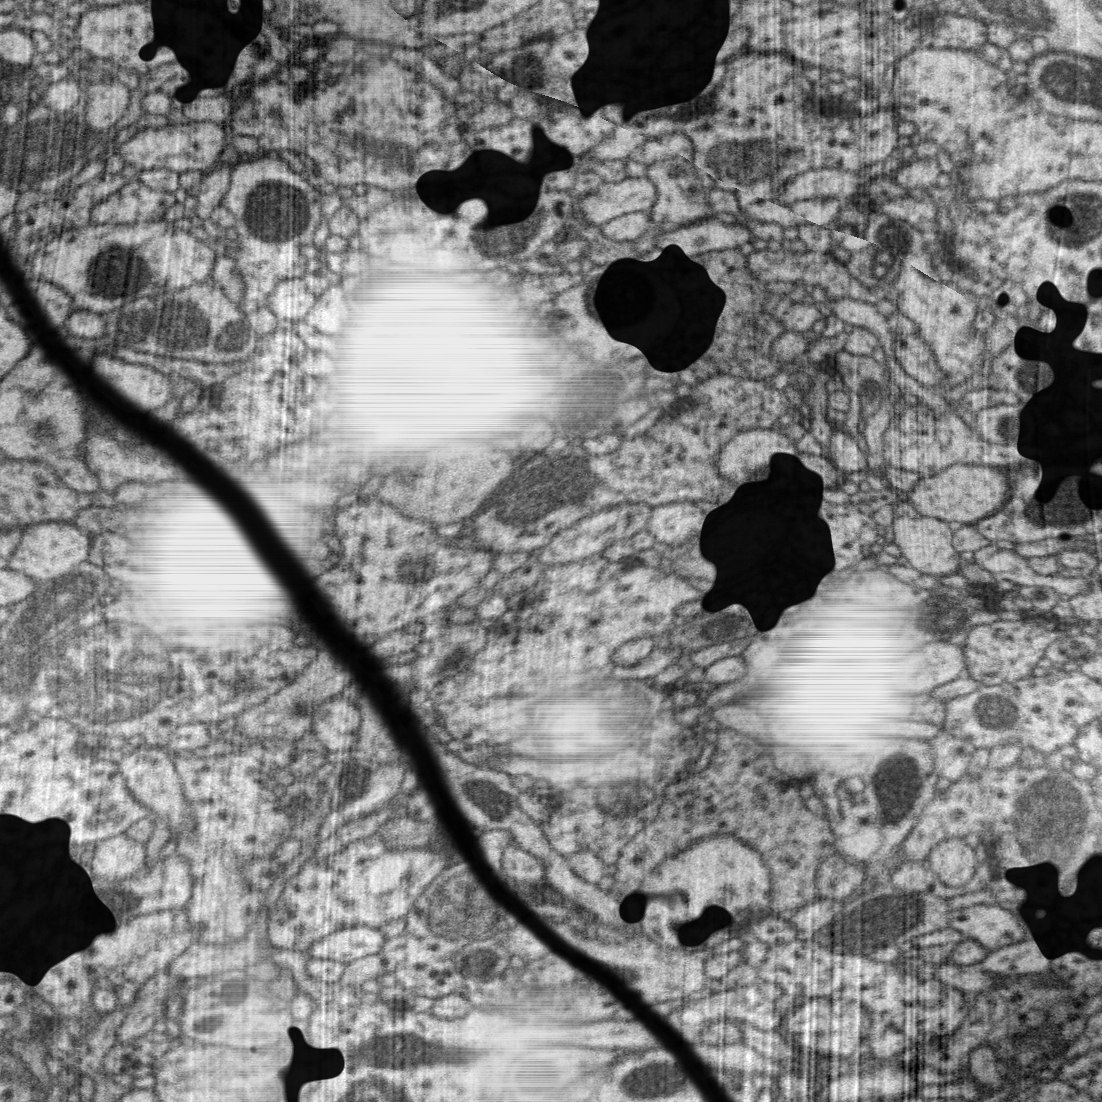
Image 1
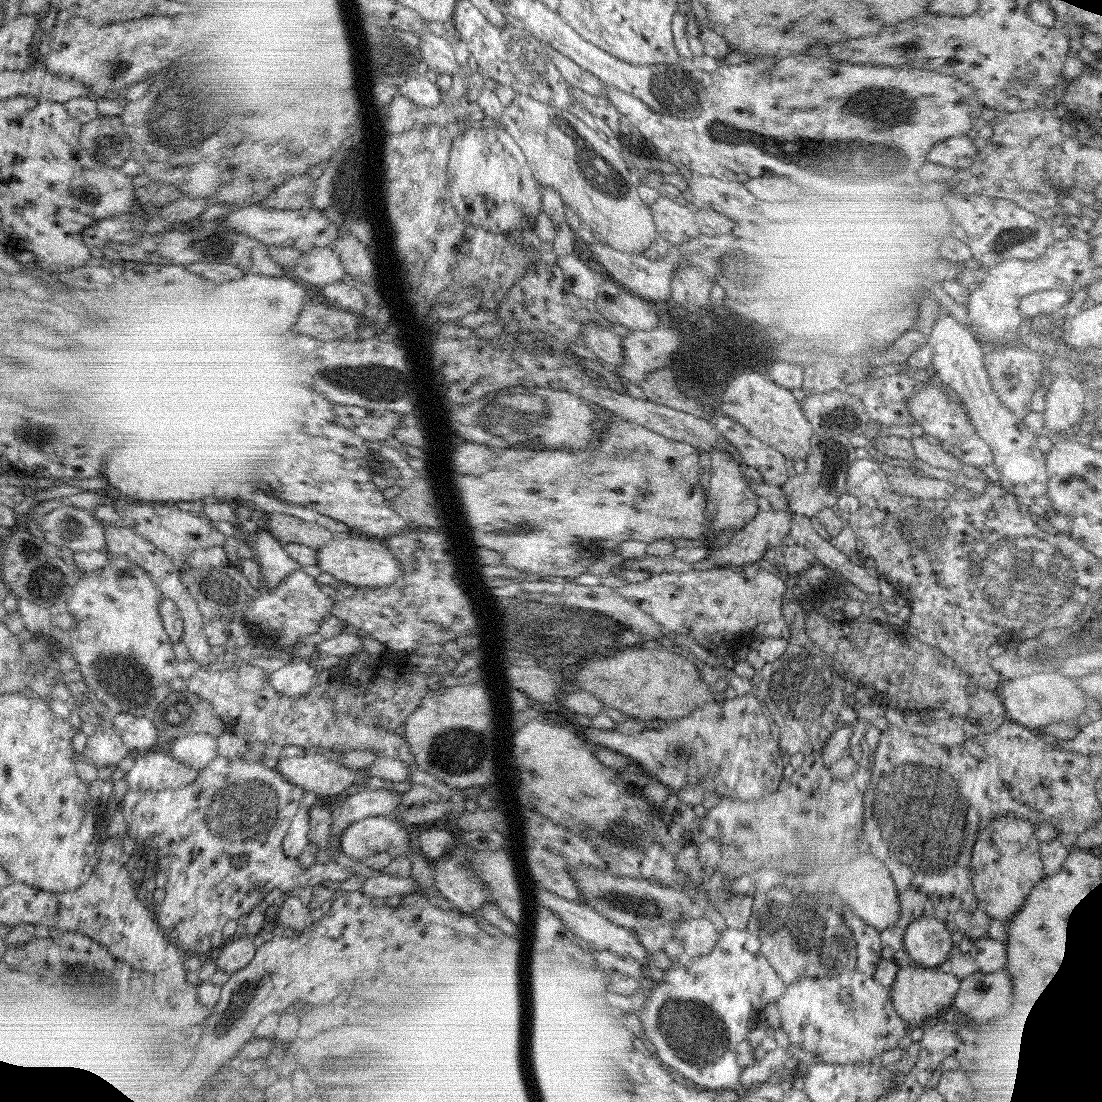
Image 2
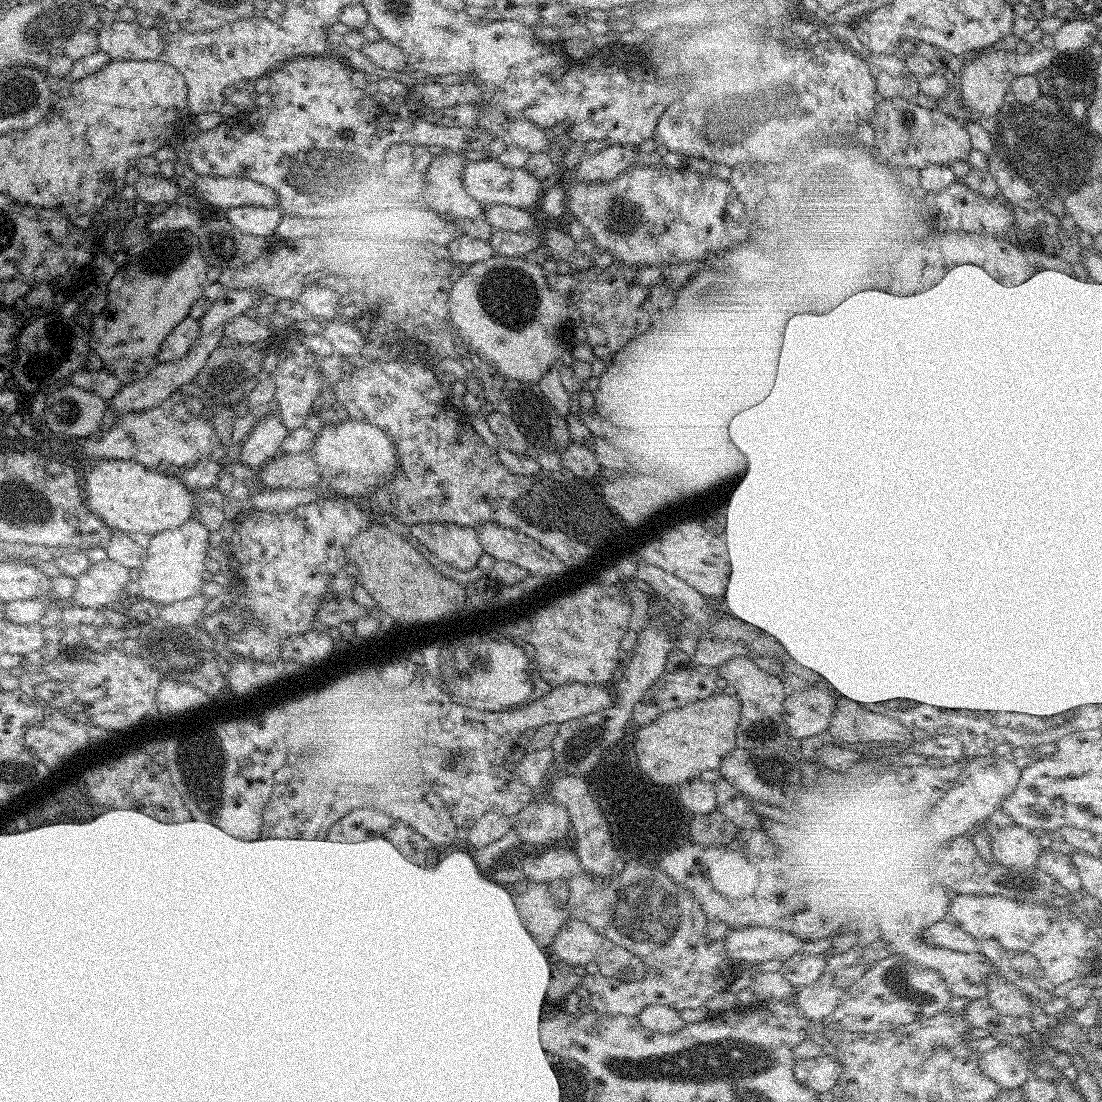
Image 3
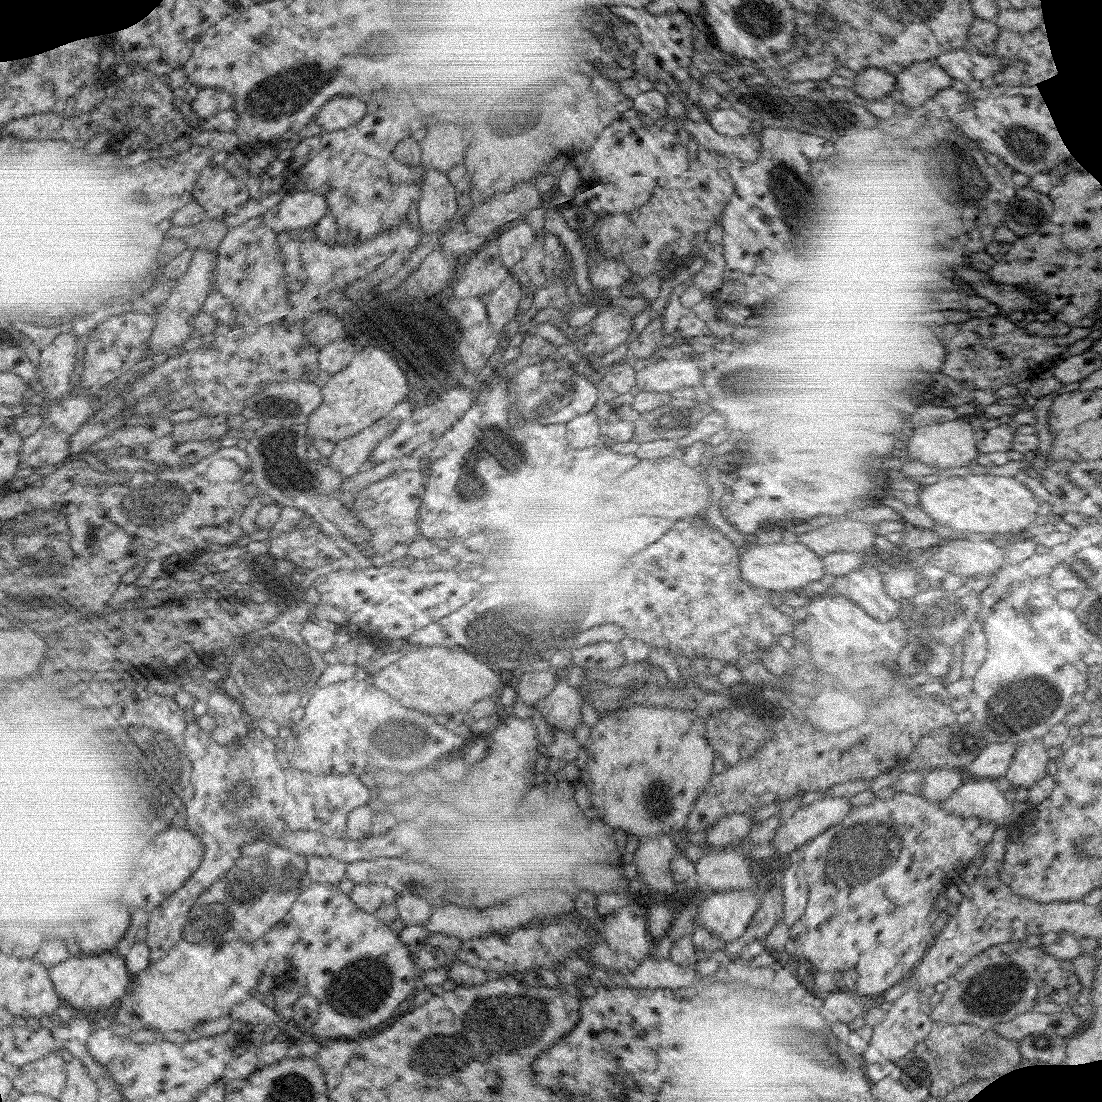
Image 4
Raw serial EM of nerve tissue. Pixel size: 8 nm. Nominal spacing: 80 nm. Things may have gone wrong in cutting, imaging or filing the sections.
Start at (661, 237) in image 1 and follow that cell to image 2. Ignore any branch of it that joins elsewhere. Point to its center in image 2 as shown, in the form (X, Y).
(327, 777)

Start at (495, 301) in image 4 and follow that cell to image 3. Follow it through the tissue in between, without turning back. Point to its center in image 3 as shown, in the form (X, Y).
(532, 768)

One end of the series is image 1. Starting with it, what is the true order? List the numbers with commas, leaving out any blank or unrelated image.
1, 3, 2, 4

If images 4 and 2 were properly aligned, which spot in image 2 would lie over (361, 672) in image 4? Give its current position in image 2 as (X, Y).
(727, 681)

